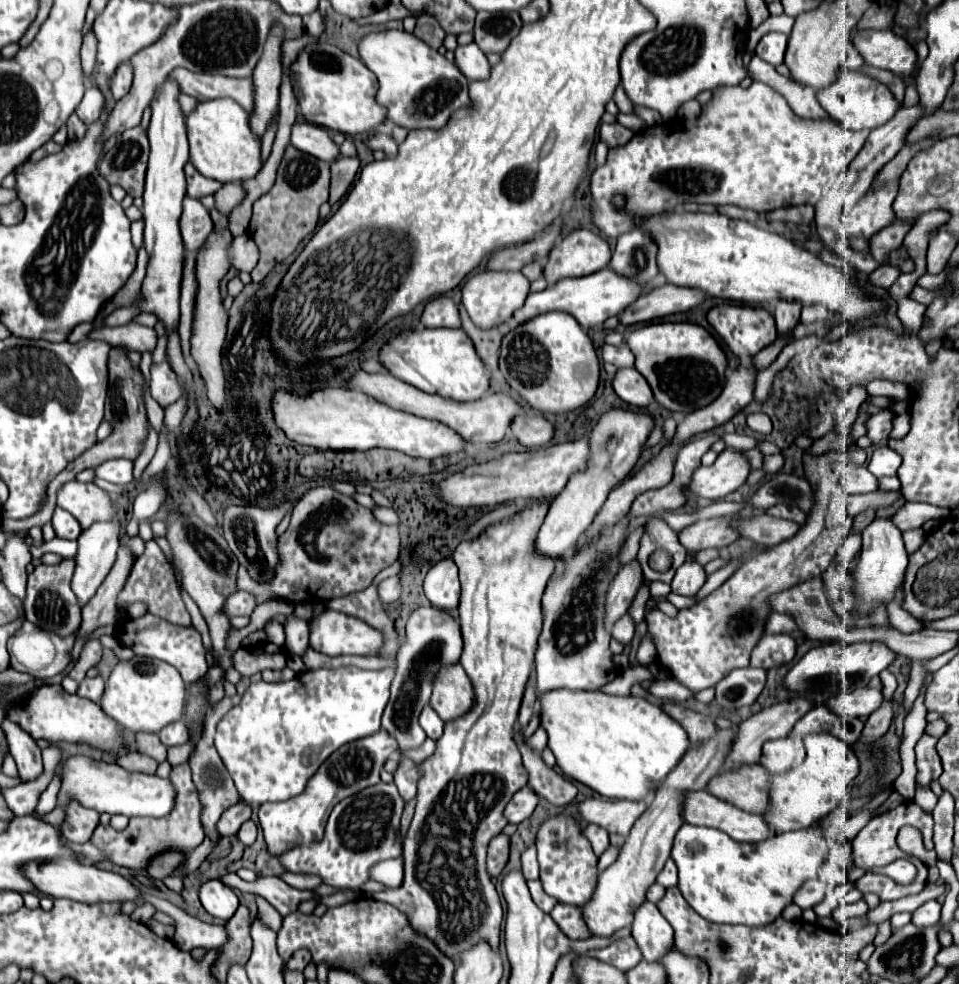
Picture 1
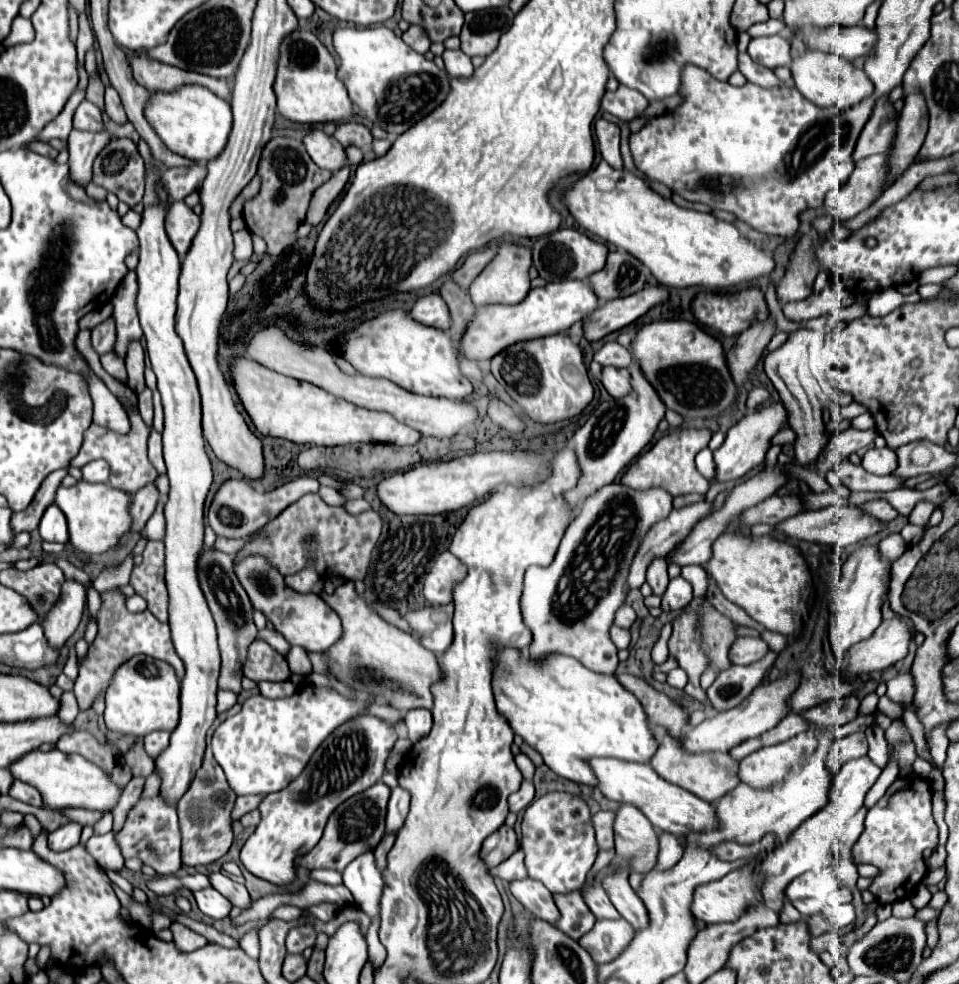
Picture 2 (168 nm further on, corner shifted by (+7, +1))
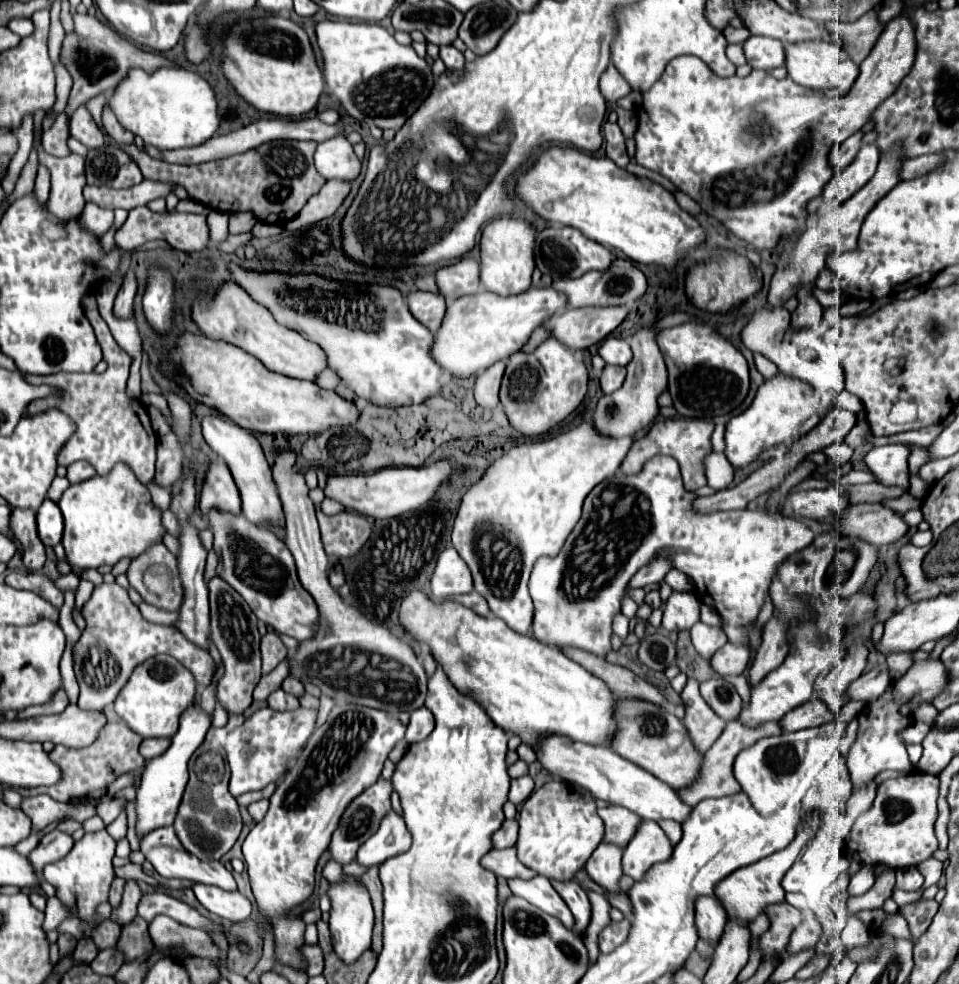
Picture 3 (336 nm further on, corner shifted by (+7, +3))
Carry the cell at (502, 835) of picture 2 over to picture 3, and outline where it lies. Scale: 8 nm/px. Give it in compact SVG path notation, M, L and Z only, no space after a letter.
M506 820L502 828L494 834L494 848L510 848L518 840L518 822Z

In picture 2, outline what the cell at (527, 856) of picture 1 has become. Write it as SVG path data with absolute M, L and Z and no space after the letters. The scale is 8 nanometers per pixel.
M516 850L508 860L504 860L500 866L496 866L490 872L494 876L500 876L502 880L508 880L508 882L526 878L528 872L526 872L526 866L524 866L524 852L522 850Z

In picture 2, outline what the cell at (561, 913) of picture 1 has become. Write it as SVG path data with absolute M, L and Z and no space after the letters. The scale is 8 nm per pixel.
M554 894L554 902L560 910L560 918L554 926L572 940L582 938L594 926L594 914L586 908L582 894Z

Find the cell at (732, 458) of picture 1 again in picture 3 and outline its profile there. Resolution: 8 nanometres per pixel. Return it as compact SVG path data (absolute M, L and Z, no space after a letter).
M776 374L774 378L766 380L758 388L750 408L744 410L740 416L730 418L730 422L726 424L726 456L730 464L734 468L748 466L762 450L768 450L776 444L782 444L786 438L796 436L800 424L818 410L818 402L820 396L810 384L786 378L784 374Z

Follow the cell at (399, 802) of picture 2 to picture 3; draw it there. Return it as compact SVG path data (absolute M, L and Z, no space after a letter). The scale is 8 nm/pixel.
M392 810L380 824L378 832L372 834L358 850L356 860L364 866L381 863L386 858L394 858L394 854L404 854L410 848L410 832L404 820Z

